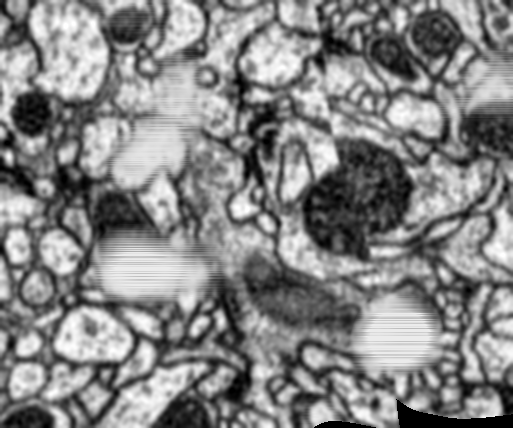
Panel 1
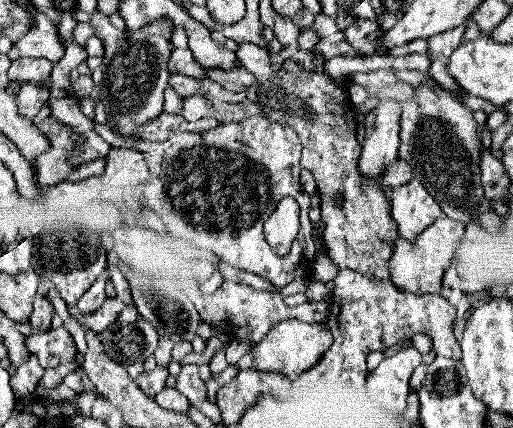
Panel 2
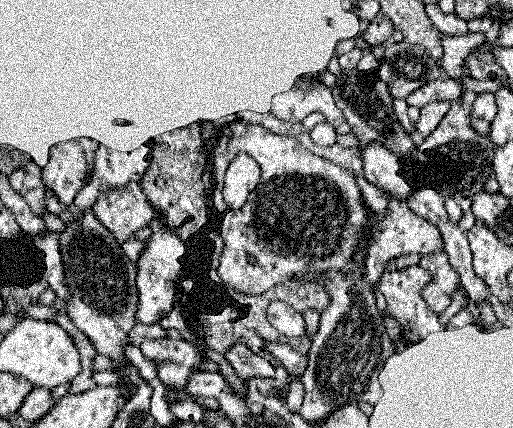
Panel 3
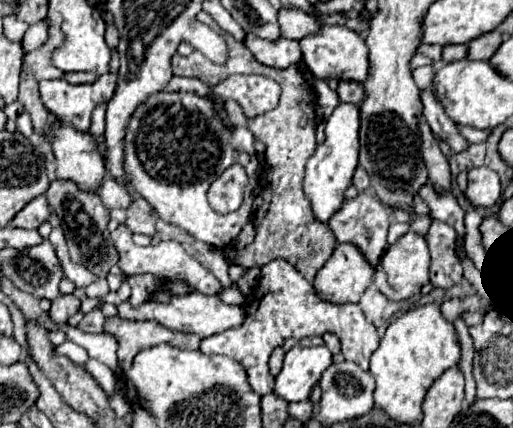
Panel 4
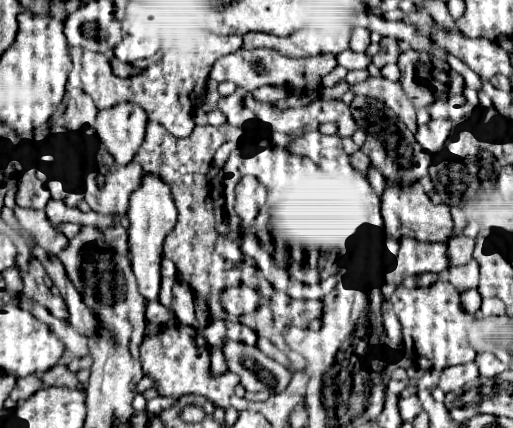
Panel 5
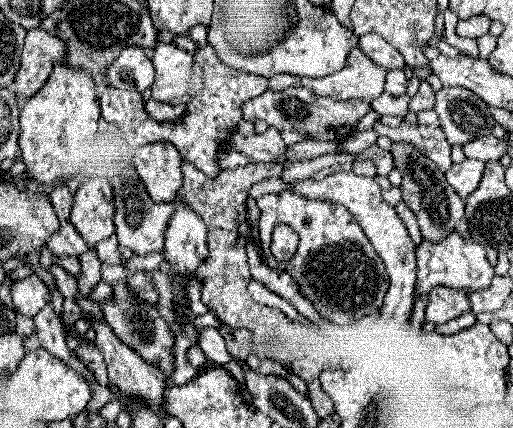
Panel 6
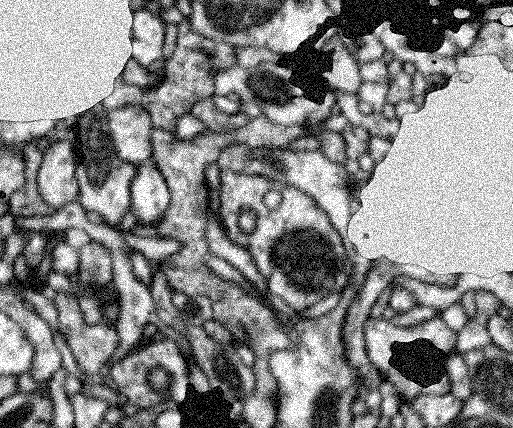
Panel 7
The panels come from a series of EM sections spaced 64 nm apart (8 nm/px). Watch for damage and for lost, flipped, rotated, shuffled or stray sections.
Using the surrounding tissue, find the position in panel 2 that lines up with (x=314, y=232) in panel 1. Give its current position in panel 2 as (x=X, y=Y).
(x=262, y=172)

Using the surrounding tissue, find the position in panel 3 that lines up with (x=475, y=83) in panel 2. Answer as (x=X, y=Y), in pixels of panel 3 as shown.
(x=57, y=338)

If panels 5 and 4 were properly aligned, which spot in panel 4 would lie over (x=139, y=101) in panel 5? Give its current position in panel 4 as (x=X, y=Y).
(x=316, y=305)

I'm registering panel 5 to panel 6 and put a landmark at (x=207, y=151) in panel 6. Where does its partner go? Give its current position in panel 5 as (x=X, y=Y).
(x=174, y=108)

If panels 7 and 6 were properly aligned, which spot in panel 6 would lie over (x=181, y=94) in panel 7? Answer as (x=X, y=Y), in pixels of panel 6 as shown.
(x=208, y=125)

